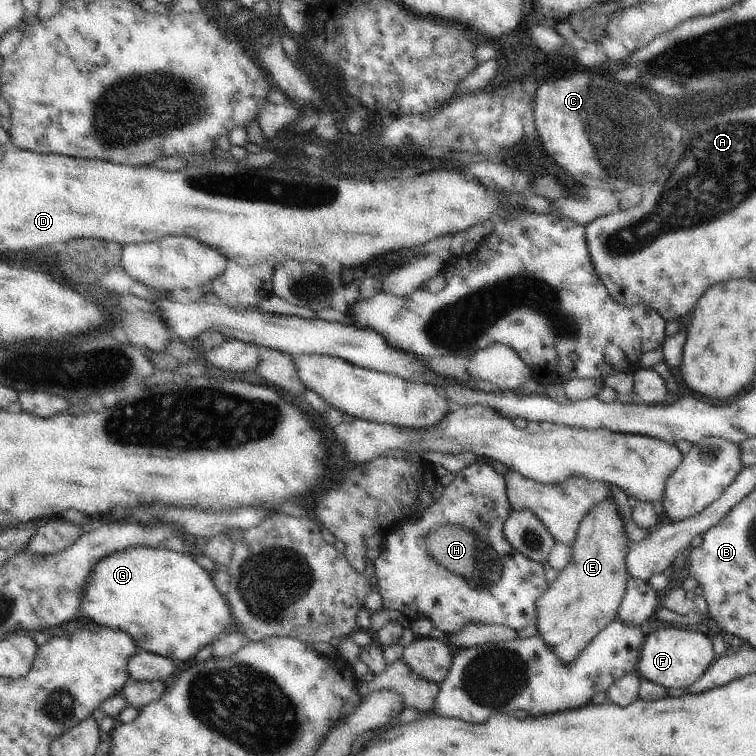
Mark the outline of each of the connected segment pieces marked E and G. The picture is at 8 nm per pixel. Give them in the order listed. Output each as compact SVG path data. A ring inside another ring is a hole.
M604 500L604 504L596 504L580 523L570 564L559 572L556 580L549 583L544 596L536 600L537 634L564 664L572 664L596 635L617 618L620 604L626 594L628 580L632 578L626 568L626 554L630 543L626 538L626 528L618 504L614 500Z
M136 546L100 560L90 576L84 598L80 602L80 617L99 626L130 634L139 649L180 662L192 661L200 649L213 644L234 627L227 596L222 596L208 571L198 566L190 554L177 553L163 547Z

